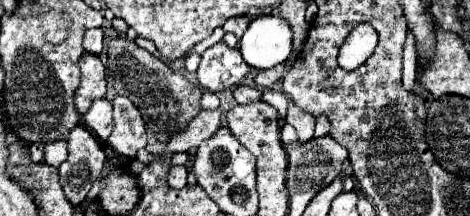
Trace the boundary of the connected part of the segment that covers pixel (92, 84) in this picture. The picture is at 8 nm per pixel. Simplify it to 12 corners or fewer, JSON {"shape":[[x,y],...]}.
{"shape":[[97,55],[79,59],[81,85],[75,107],[87,113],[93,99],[105,97],[105,67]]}

